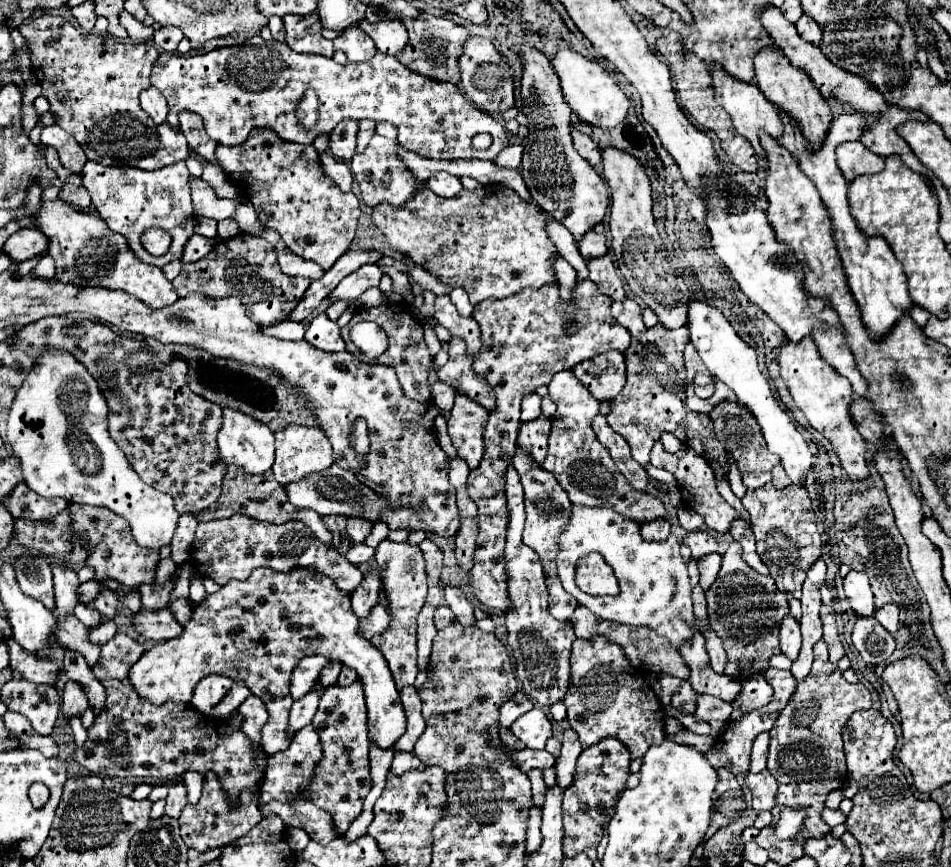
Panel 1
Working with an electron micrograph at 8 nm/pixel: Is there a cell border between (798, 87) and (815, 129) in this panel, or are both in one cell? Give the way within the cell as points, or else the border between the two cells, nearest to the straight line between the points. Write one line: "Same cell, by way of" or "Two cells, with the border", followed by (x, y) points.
Same cell, by way of (803, 110)

